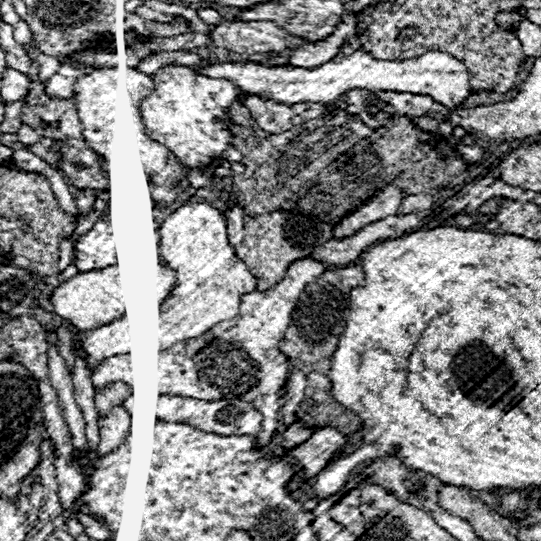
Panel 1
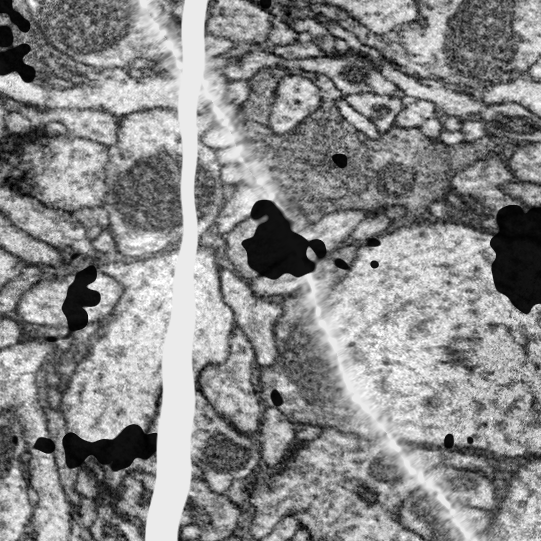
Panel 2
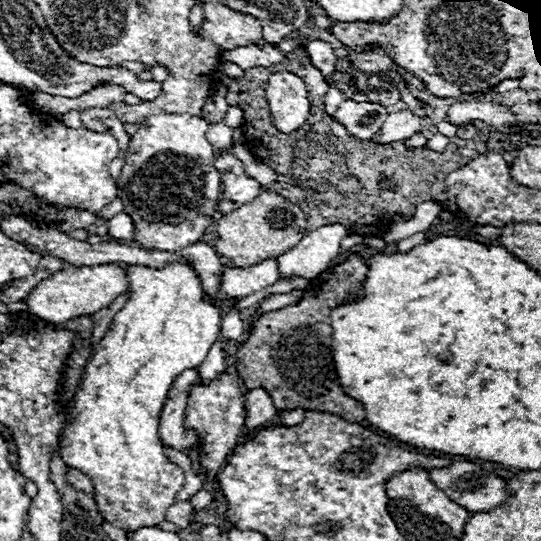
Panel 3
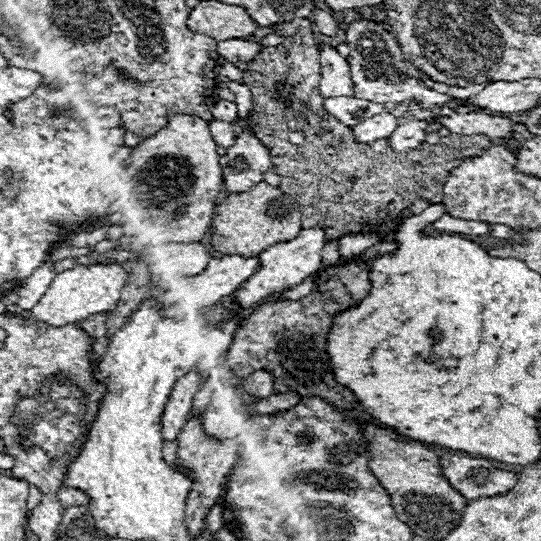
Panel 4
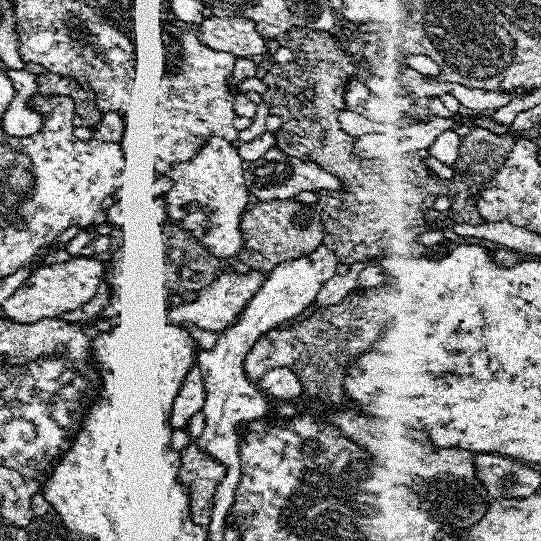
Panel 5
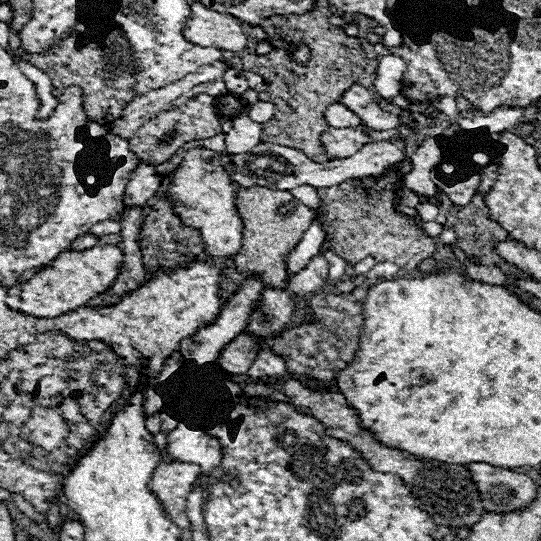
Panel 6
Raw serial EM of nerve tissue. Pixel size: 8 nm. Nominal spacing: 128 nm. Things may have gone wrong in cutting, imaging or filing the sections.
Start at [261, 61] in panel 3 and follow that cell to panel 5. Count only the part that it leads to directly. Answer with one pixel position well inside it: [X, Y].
[244, 67]

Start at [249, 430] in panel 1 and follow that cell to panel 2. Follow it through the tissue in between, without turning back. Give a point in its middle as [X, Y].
[207, 439]

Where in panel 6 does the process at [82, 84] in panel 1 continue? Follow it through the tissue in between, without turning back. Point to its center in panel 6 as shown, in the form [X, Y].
[203, 197]

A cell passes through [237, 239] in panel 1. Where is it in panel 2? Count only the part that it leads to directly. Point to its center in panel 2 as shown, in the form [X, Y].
[245, 203]

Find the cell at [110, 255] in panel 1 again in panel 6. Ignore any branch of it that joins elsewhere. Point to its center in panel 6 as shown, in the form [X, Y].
[145, 182]

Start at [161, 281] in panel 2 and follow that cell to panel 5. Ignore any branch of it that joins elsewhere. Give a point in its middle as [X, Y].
[99, 489]

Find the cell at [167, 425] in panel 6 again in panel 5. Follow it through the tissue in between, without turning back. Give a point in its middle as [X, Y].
[197, 424]

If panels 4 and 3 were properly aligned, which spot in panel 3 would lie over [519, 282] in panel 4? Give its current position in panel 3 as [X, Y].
[523, 289]

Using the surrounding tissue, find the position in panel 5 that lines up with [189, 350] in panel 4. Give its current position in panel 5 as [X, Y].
[201, 352]

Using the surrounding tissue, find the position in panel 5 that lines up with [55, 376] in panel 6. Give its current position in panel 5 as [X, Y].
[33, 383]

